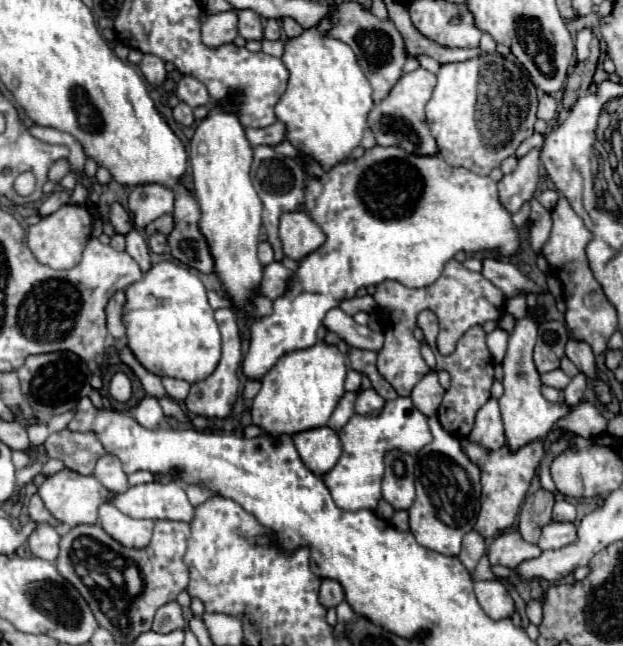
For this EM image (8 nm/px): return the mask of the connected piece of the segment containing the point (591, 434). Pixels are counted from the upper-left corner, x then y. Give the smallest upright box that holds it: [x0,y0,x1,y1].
[555,402,607,438]

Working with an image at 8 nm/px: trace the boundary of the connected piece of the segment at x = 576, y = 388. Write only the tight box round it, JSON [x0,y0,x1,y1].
[563,374,587,406]

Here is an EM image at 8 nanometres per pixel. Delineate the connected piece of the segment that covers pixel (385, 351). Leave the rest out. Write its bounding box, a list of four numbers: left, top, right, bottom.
[373,260,503,396]

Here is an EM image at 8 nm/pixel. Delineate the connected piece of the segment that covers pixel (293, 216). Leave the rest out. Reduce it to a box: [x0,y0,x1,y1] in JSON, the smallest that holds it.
[279,210,325,260]

